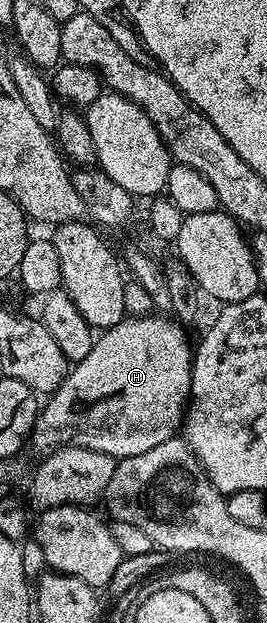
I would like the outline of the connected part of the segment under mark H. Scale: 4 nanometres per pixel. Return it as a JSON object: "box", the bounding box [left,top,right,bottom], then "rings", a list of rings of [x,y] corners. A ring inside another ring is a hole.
{"box":[31,315,194,459],"rings":[[[129,315],[126,316],[125,320],[120,321],[119,324],[117,324],[115,327],[111,327],[110,329],[104,330],[94,340],[93,346],[91,347],[91,355],[87,355],[87,359],[83,359],[82,361],[76,362],[70,368],[69,373],[65,377],[65,381],[63,382],[62,385],[60,385],[59,388],[56,389],[54,393],[48,394],[47,400],[49,401],[40,406],[39,412],[37,414],[37,422],[35,423],[35,427],[33,428],[33,436],[31,438],[31,445],[32,448],[37,448],[39,452],[41,452],[41,455],[48,454],[50,451],[59,449],[63,445],[78,445],[79,447],[83,447],[84,449],[90,449],[91,451],[99,451],[100,453],[106,453],[109,457],[114,458],[114,459],[120,459],[123,457],[130,457],[131,455],[143,455],[143,451],[151,451],[151,447],[159,447],[159,443],[163,443],[167,439],[171,439],[172,437],[175,436],[175,434],[182,428],[183,425],[183,418],[187,412],[187,402],[189,400],[189,388],[191,387],[191,375],[193,374],[193,355],[194,355],[194,350],[191,348],[191,341],[189,345],[189,337],[190,335],[187,332],[186,327],[184,327],[182,324],[178,323],[176,320],[173,319],[168,319],[165,318],[168,316],[165,315]]]}

